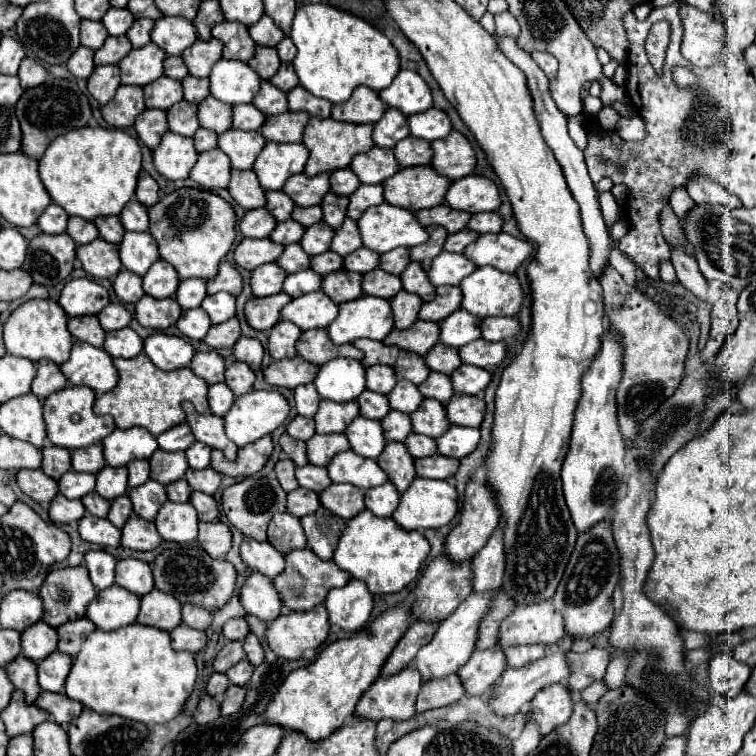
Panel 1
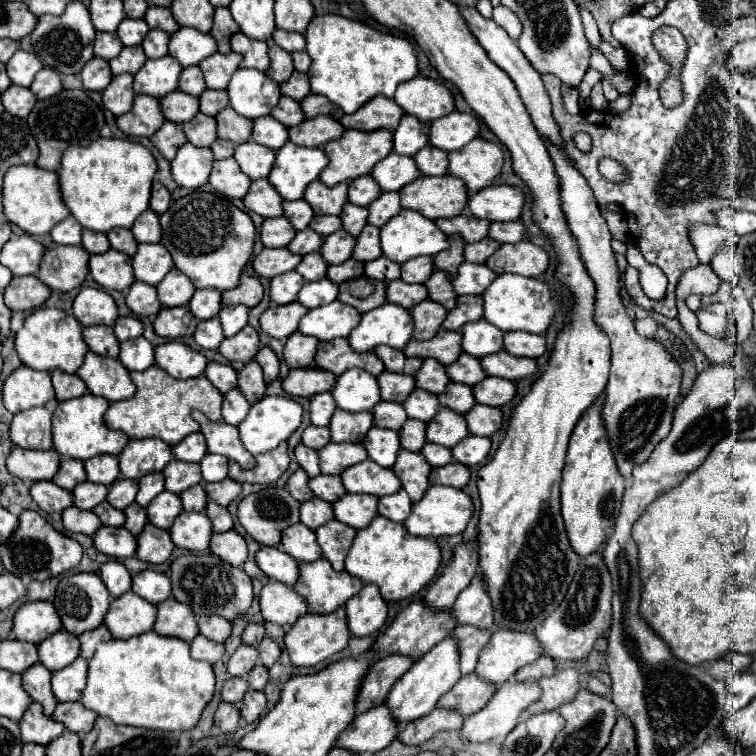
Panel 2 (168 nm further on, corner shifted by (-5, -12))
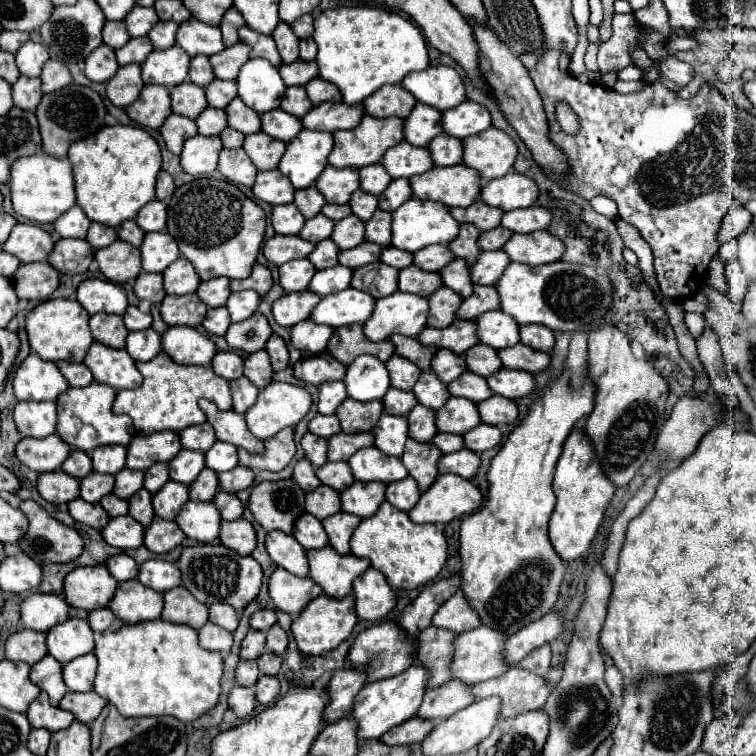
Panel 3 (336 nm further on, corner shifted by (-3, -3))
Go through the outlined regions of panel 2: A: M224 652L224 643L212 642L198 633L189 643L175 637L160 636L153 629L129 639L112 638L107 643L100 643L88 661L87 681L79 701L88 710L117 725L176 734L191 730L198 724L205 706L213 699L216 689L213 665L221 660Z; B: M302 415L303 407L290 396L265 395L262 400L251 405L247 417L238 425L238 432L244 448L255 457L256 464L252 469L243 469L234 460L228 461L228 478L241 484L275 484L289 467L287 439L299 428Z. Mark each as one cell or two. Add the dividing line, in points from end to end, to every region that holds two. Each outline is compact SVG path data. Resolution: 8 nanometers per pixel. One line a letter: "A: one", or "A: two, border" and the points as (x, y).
A: two, border (188, 643), (189, 654), (193, 658), (208, 661), (212, 665)
B: two, border (286, 442), (281, 442), (272, 449), (259, 453), (255, 457)

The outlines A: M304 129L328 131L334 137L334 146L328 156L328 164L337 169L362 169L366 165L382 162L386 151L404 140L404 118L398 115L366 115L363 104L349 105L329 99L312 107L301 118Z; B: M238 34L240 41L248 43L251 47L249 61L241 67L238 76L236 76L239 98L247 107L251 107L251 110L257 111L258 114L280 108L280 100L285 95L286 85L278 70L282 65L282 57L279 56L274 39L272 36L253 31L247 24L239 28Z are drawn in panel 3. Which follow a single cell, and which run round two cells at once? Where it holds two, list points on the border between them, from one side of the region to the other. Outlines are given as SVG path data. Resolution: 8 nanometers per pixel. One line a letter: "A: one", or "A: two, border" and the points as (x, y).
A: two, border (365, 113), (352, 128), (339, 129), (332, 133)
B: two, border (250, 58), (266, 58), (278, 67)

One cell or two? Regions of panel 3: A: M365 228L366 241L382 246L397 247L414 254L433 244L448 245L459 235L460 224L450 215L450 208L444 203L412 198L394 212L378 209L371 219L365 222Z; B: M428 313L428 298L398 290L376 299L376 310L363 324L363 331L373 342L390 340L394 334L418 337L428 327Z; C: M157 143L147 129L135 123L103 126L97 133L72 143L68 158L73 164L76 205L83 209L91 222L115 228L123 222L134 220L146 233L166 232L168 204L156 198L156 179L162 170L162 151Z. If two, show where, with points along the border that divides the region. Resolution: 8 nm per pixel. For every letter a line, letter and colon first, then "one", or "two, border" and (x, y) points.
A: two, border (392, 212), (391, 229), (392, 245)
B: one
C: two, border (156, 198), (146, 203), (133, 219)

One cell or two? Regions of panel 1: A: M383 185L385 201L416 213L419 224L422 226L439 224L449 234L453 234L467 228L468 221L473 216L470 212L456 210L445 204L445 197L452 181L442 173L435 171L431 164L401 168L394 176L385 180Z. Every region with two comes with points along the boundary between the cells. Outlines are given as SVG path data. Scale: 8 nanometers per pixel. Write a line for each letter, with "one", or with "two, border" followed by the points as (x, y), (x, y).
A: two, border (444, 203), (420, 209), (416, 213)

